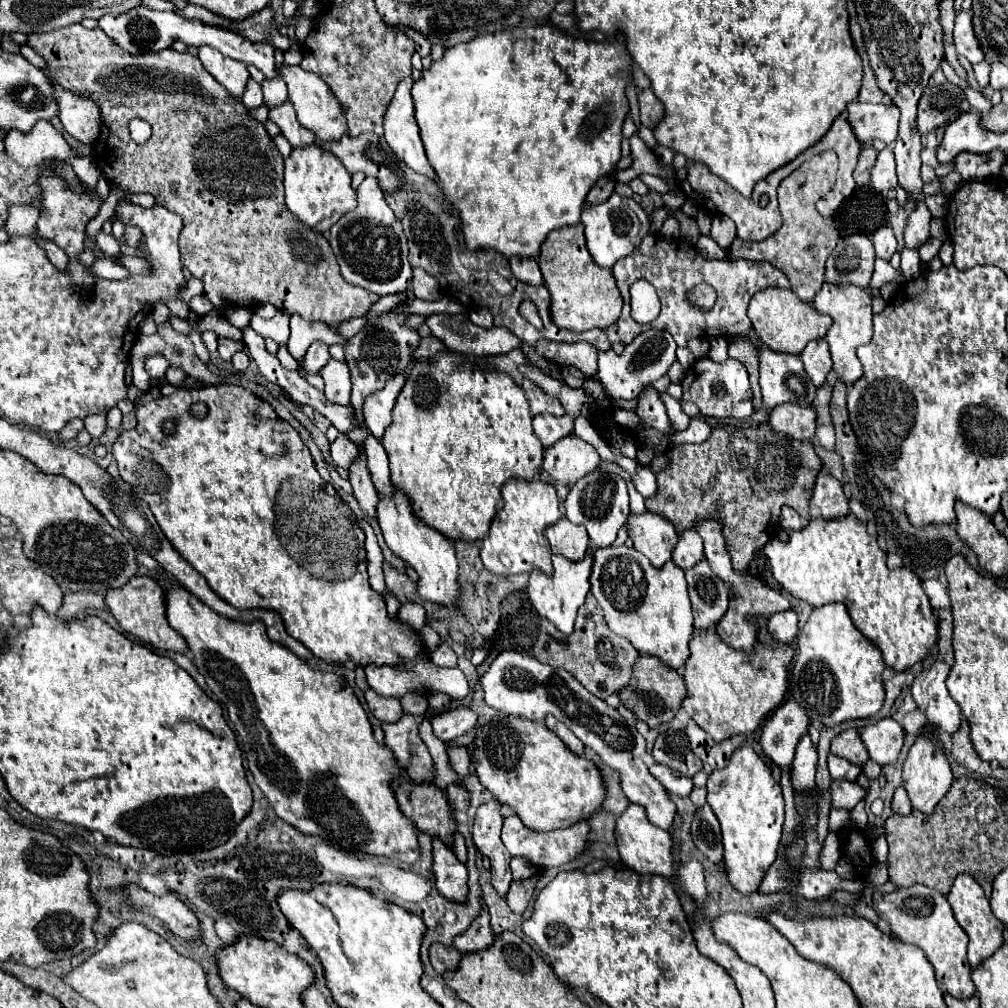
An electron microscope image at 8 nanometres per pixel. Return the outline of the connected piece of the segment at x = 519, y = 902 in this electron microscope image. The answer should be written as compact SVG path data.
M540 873L524 879L524 881L512 881L510 885L510 891L506 895L506 901L508 901L508 907L516 913L516 915L522 915L526 909L528 909L528 903L534 895L534 887L536 883L540 881Z

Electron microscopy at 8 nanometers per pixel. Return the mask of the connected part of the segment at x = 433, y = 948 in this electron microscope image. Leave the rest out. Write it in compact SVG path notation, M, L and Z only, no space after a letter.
M442 943L430 945L430 963L438 975L442 975L446 969L456 969L460 957L462 957L462 953L456 947L448 947Z

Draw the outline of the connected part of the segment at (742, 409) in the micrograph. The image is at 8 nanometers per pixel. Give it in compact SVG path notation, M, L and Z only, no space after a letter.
M698 359L692 367L688 367L686 377L682 379L682 401L694 403L704 415L710 417L734 417L734 419L748 419L754 409L752 409L752 389L748 381L748 371L746 367L736 361L728 359L726 363L718 365L712 359Z

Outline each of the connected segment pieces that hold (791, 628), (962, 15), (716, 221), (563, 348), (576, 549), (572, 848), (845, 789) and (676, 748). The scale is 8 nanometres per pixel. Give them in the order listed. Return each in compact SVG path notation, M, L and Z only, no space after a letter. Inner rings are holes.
M794 611L780 613L768 621L768 631L776 643L790 645L798 635L798 617Z
M958 11L954 25L954 47L958 55L964 55L972 65L982 61L982 51L978 47L974 29L972 29L972 13Z
M715 214L713 216L710 236L722 249L726 249L737 237L736 226L729 217Z
M540 339L534 345L534 351L558 365L572 365L580 369L586 377L596 373L596 347L590 343L556 343Z
M560 519L544 533L552 545L554 555L562 555L570 561L580 561L590 545L590 537L584 527L572 525L568 519Z
M510 815L504 819L504 827L502 827L502 841L506 845L506 849L510 851L512 857L524 857L530 865L538 867L538 869L548 869L548 867L562 867L570 861L574 861L576 857L580 857L586 849L586 837L588 837L588 821L578 821L572 827L560 829L560 831L546 831L546 833L538 833L528 829L518 815Z
M832 781L830 791L832 791L832 807L846 811L852 811L854 805L866 795L866 791L858 783L850 781Z
M662 731L656 737L652 755L658 763L672 767L688 777L694 777L702 771L702 761L692 753L690 741L684 731Z

